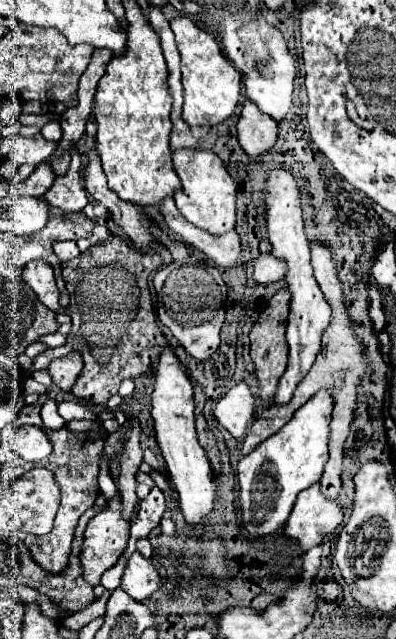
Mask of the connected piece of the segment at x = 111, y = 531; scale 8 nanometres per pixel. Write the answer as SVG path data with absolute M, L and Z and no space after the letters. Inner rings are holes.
M114 497L108 499L108 505L104 511L100 511L98 515L94 515L86 527L84 533L84 545L82 545L82 553L80 553L80 561L82 561L82 569L84 569L84 579L94 587L100 583L100 577L106 569L114 567L118 557L124 553L128 539L130 539L130 527L132 527L132 519L124 519L122 515L122 497Z

